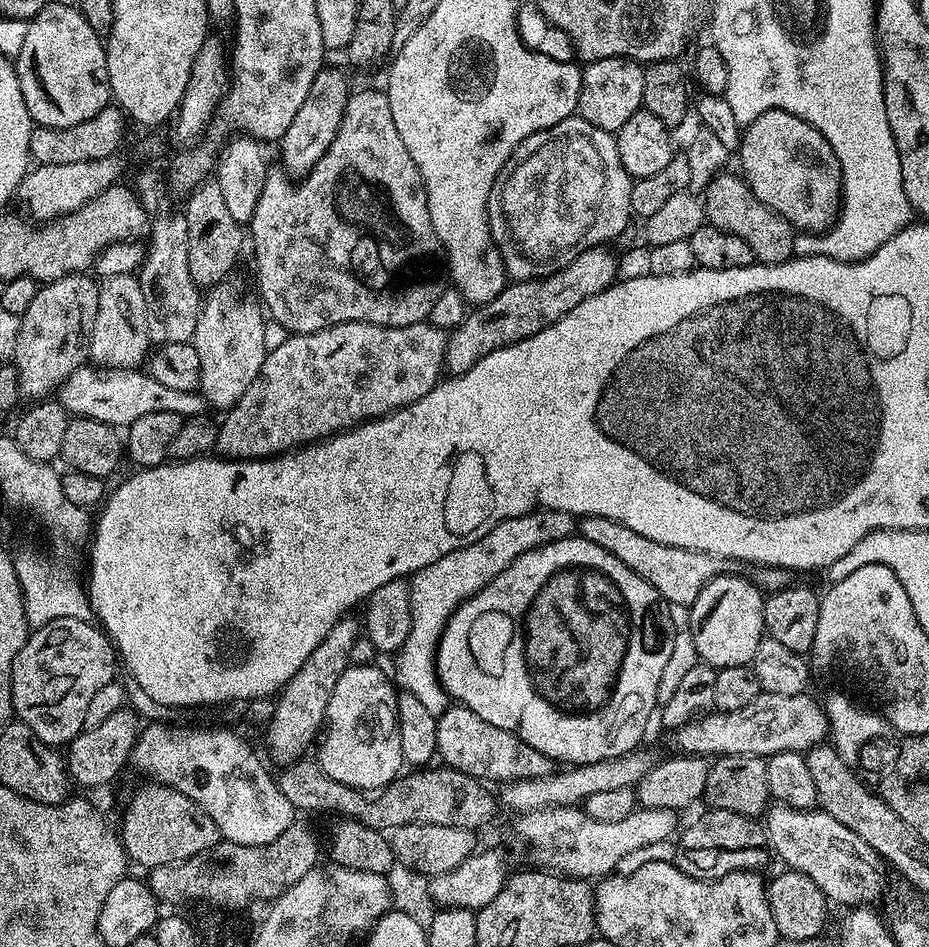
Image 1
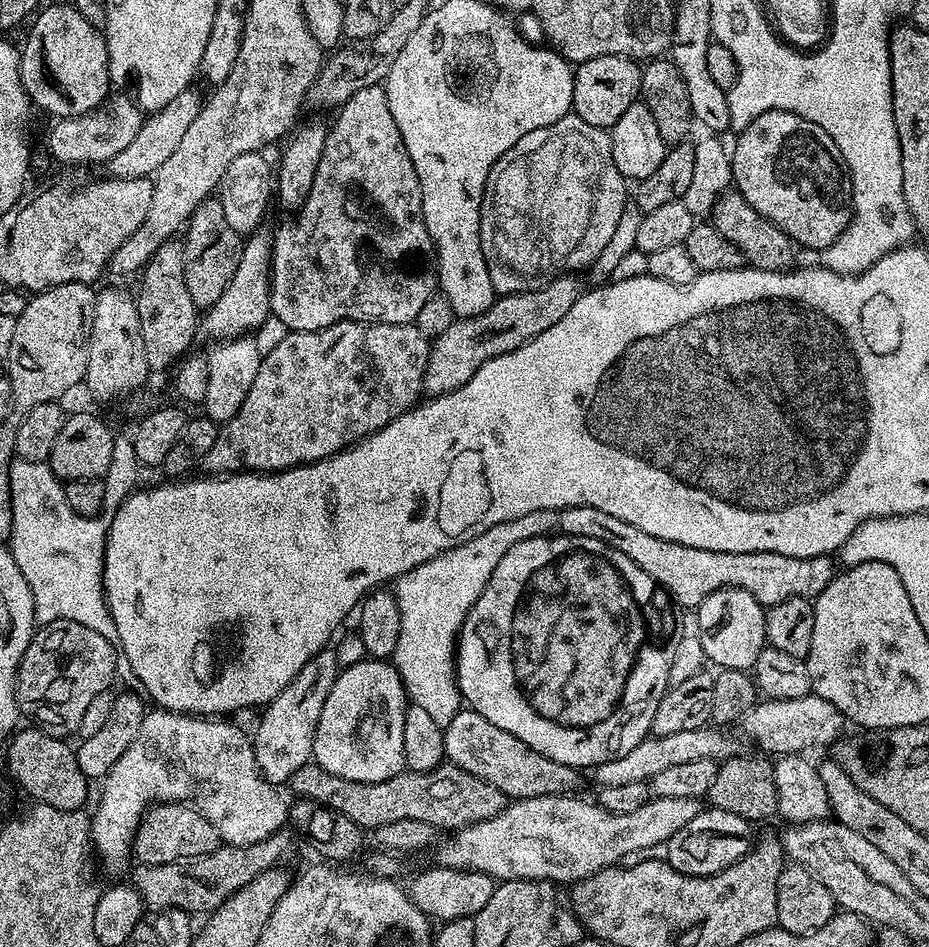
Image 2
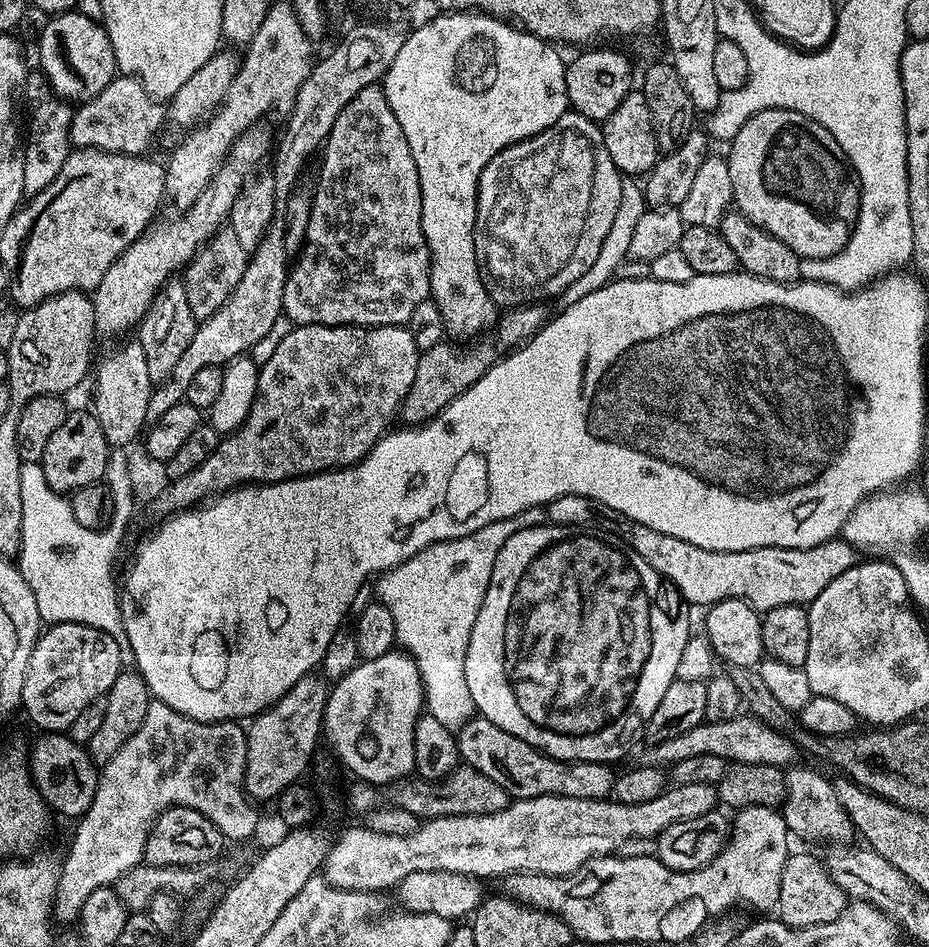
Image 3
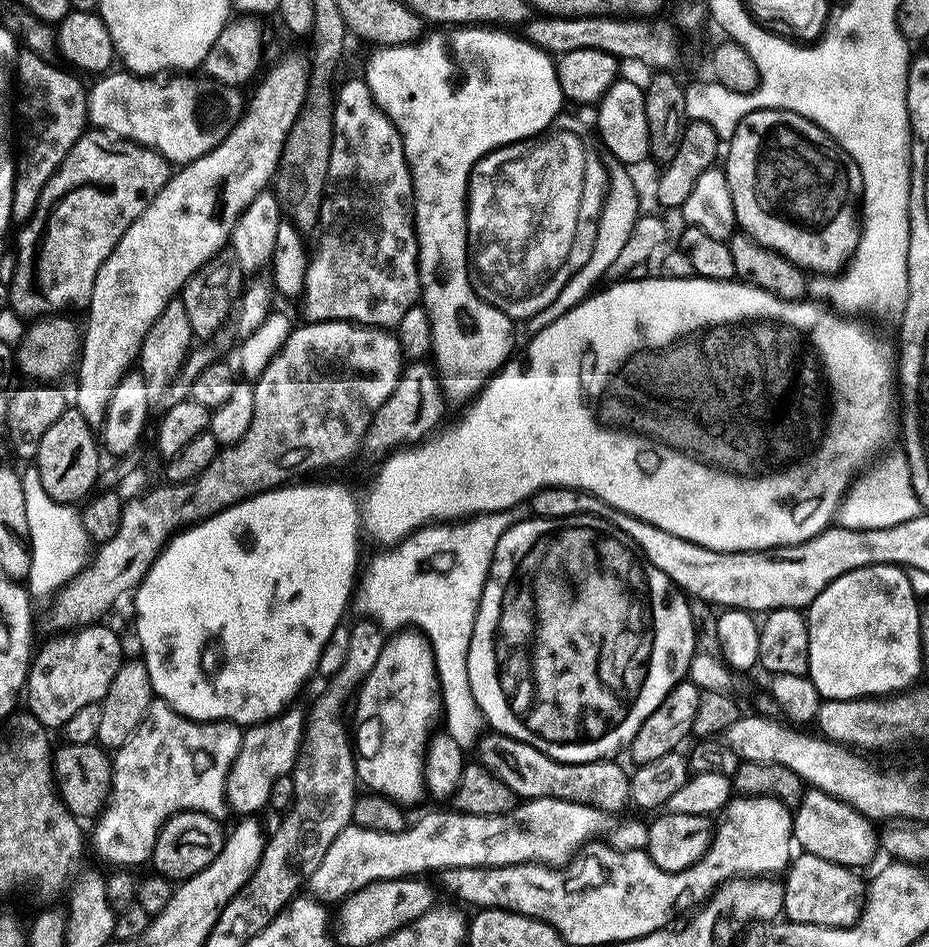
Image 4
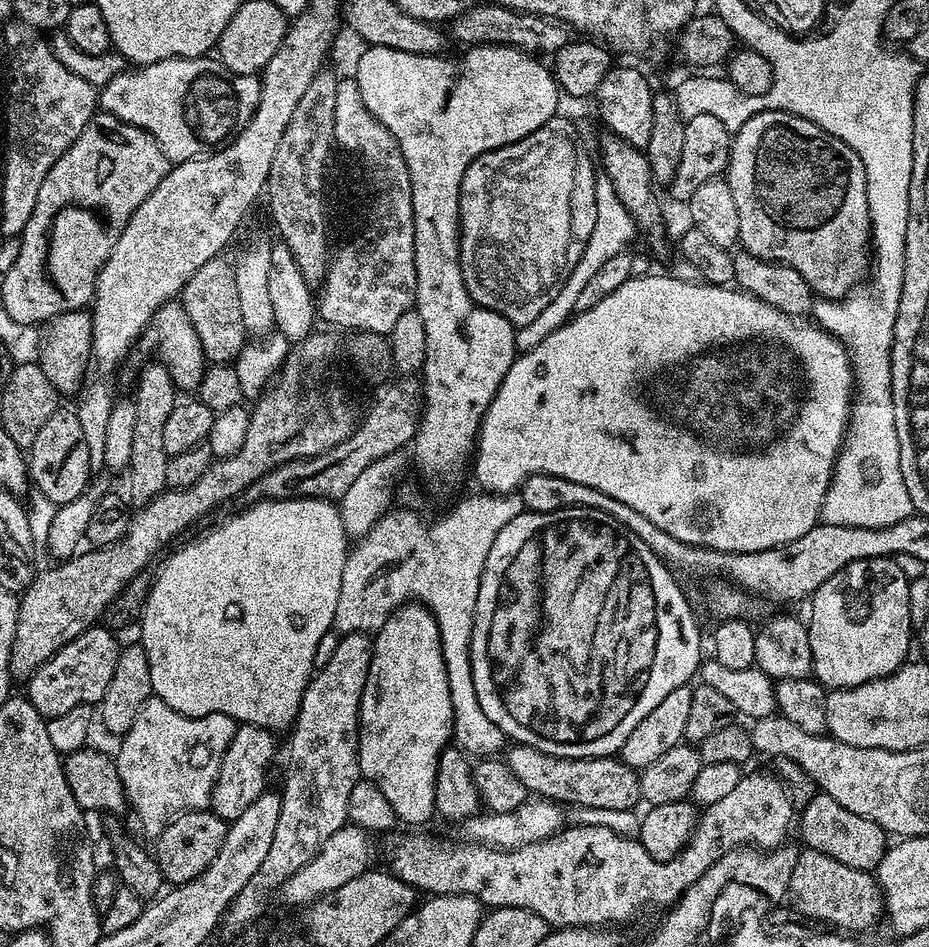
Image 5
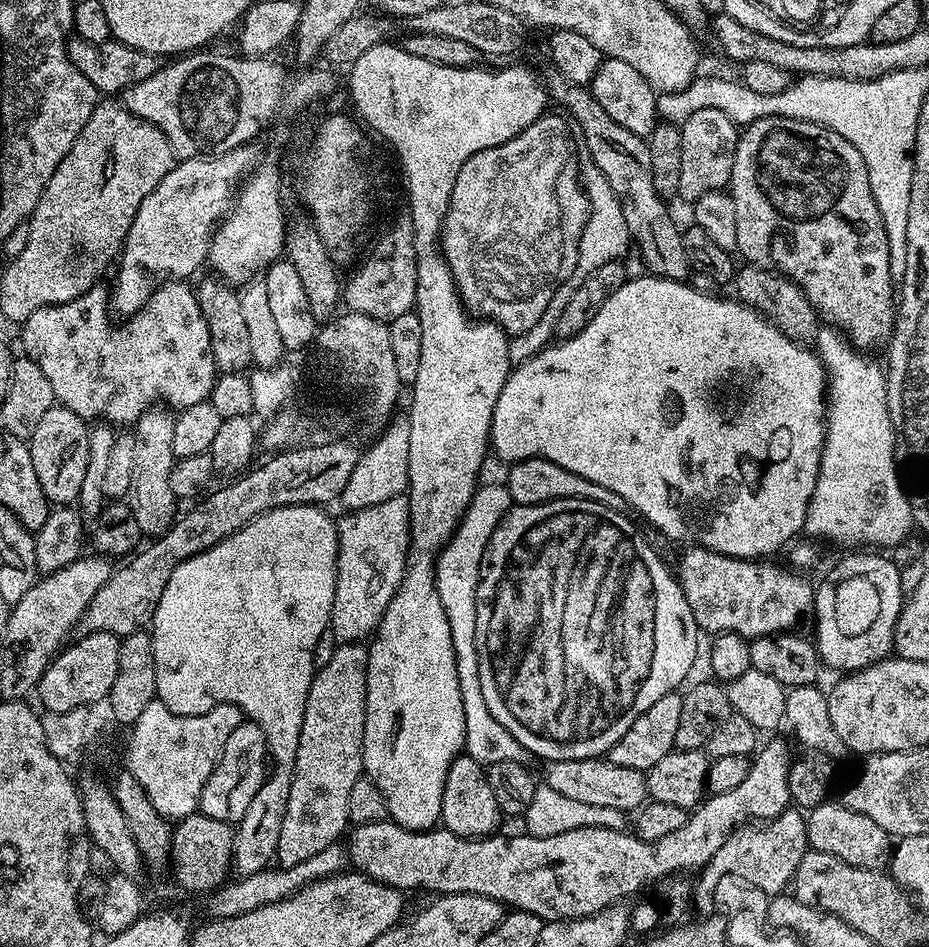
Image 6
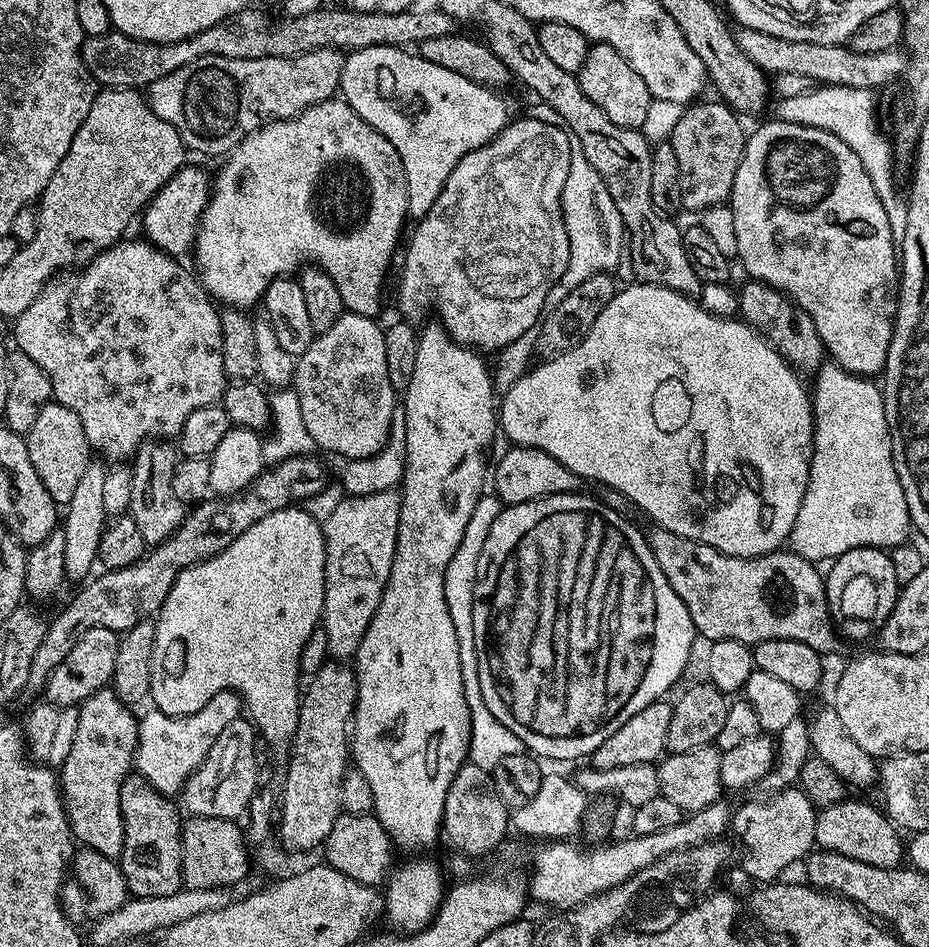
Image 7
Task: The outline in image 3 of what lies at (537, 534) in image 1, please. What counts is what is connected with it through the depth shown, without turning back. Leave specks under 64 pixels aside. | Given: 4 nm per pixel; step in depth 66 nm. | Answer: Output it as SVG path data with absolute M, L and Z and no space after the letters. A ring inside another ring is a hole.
M543 507L522 510L522 514L514 514L505 520L490 522L480 530L463 536L460 540L437 540L422 548L420 552L404 560L396 568L379 573L376 584L375 599L390 610L390 618L396 627L396 644L411 656L418 666L420 681L424 684L424 707L427 715L438 718L446 730L454 734L460 727L472 719L476 712L474 698L470 698L470 686L466 686L464 659L470 640L470 630L474 626L474 618L478 618L478 610L484 601L484 595L490 582L490 574L506 538L510 538L523 528L533 528L535 524L543 524L546 512Z

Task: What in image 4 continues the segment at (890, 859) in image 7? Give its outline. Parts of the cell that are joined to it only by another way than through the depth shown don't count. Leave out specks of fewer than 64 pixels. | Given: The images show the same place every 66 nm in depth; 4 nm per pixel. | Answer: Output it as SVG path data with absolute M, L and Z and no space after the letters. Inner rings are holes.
M814 787L801 795L792 812L792 838L800 852L809 852L818 858L826 858L826 862L853 870L860 870L878 853L878 832L872 827L873 821L858 810Z

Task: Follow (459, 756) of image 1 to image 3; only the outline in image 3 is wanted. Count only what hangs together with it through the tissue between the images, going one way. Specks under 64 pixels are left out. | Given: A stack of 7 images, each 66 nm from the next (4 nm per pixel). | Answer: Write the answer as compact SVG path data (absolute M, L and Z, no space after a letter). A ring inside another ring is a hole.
M476 714L455 733L456 748L460 751L460 760L478 774L486 774L493 782L498 782L509 797L517 800L529 800L539 796L565 796L583 800L607 800L612 796L612 787L616 781L614 772L608 764L599 764L589 760L556 760L553 756L531 748L522 738L506 734L494 722L485 716Z

